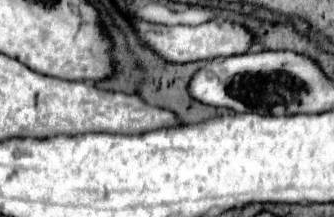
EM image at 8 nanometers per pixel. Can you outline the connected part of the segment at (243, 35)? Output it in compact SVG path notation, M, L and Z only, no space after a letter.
M136 21L134 27L140 33L140 39L152 47L160 57L172 63L188 63L188 61L208 61L216 57L228 57L228 55L242 55L248 53L254 45L254 33L250 33L246 27L236 25L232 21L208 21L196 27L190 25L160 25L160 23L148 23L148 21Z

